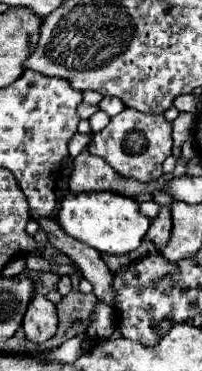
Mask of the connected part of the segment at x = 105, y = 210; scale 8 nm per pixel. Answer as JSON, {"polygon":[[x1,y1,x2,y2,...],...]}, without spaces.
{"polygon":[[112,192,68,194,62,200,62,208,58,212,58,224,66,234,106,254,128,254,136,250,146,236,150,222,152,220,140,212,140,206,132,198,124,198]]}

